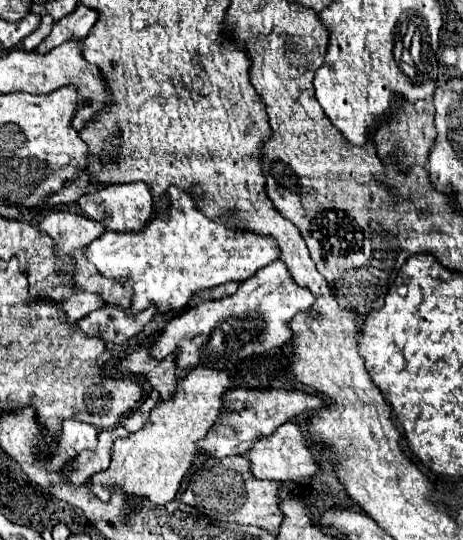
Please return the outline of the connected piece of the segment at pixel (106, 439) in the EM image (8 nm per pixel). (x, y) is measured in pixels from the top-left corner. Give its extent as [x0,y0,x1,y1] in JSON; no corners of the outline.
[70,425,130,485]

